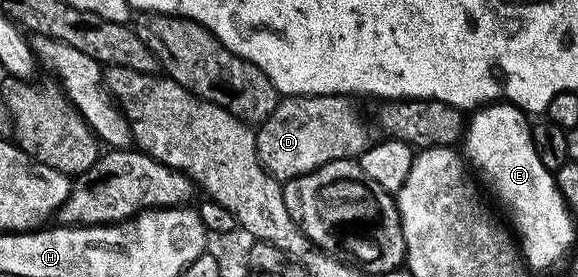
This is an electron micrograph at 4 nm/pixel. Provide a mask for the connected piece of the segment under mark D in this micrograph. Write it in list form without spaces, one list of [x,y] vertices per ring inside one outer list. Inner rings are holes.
[[[291,95],[282,98],[277,107],[256,128],[257,156],[265,172],[278,181],[311,173],[317,167],[340,159],[356,160],[371,146],[369,131],[357,112],[352,98],[343,95]]]

